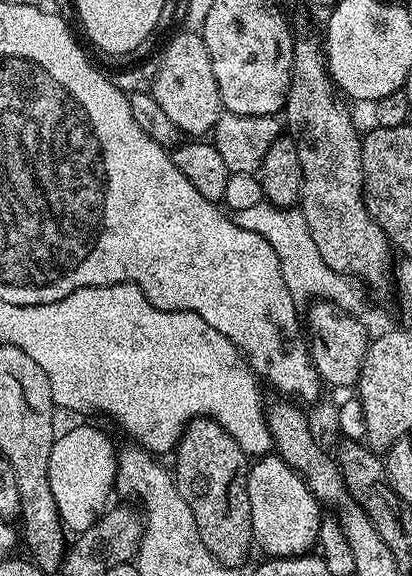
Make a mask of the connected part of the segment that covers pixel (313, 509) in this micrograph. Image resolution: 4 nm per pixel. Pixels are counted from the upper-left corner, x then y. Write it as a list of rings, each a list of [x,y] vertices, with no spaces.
[[[268,455],[258,458],[247,470],[247,490],[255,545],[263,548],[268,558],[301,557],[316,548],[321,506],[298,471],[289,467],[282,457]]]

